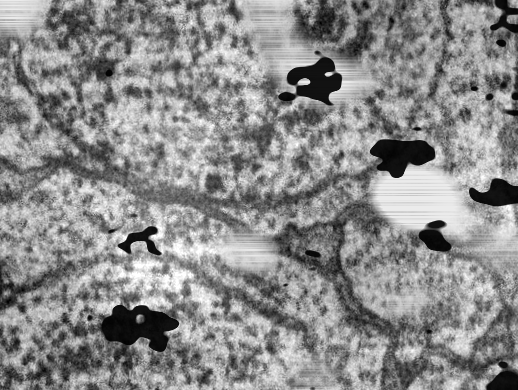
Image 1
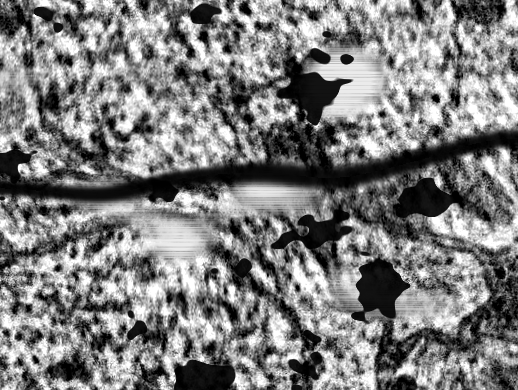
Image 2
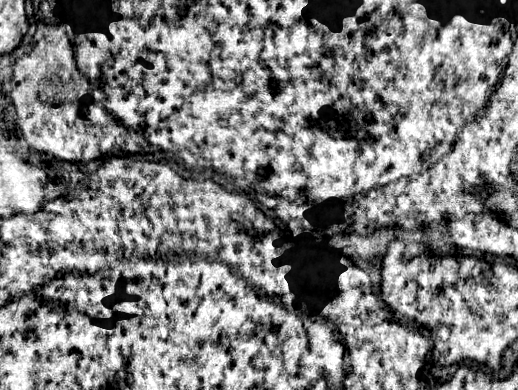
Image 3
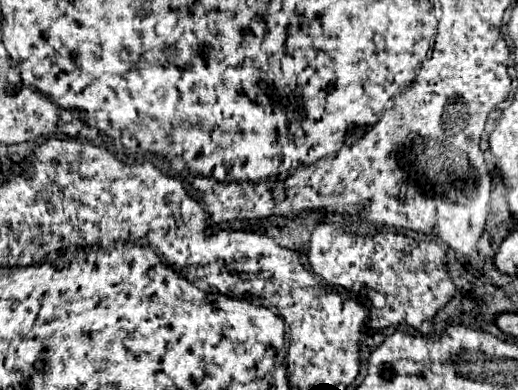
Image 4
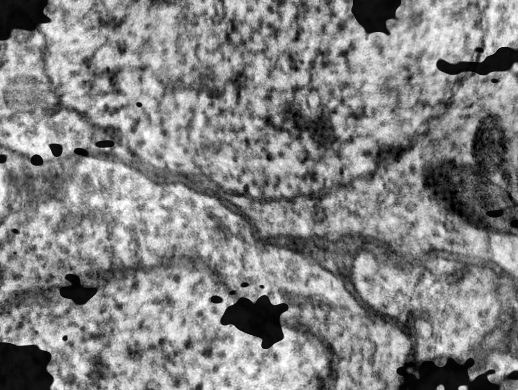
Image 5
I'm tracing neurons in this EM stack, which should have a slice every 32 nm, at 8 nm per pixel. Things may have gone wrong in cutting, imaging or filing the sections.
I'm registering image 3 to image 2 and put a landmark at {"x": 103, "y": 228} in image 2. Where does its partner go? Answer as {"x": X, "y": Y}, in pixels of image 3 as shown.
{"x": 150, "y": 259}

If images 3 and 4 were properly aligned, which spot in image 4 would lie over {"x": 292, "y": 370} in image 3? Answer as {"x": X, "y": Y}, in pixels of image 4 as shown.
{"x": 241, "y": 347}

